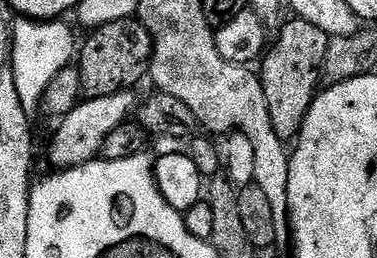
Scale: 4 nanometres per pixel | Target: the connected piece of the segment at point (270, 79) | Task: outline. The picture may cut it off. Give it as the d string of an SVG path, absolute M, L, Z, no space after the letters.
M296 16L290 19L276 31L277 39L274 42L272 39L259 62L263 96L267 96L267 112L271 112L271 124L283 140L296 139L307 120L313 99L323 82L330 40L323 28L315 28L315 24L307 24L307 20Z

